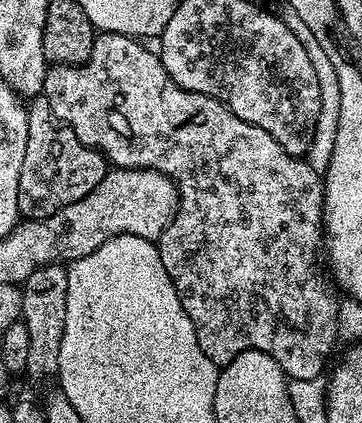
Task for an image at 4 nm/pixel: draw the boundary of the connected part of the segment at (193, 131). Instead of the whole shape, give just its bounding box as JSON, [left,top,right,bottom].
[42,32,341,381]

